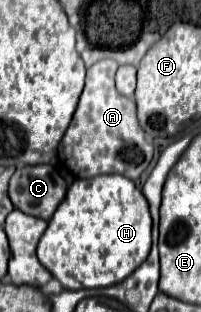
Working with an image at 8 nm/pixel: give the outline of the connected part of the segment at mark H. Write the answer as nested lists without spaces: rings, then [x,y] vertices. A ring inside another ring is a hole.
[[[104,174],[94,178],[74,180],[66,192],[66,198],[48,220],[48,228],[42,234],[36,254],[40,264],[68,290],[82,288],[106,288],[128,278],[148,256],[152,244],[152,218],[144,194],[132,180],[118,174]]]

